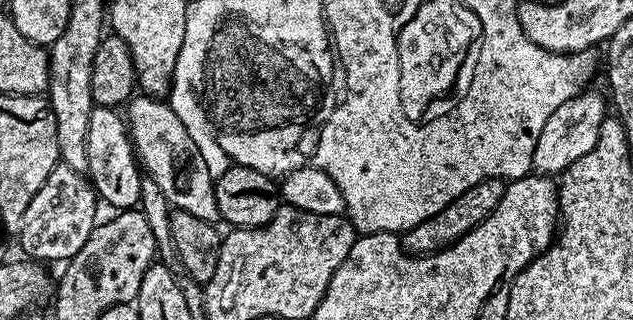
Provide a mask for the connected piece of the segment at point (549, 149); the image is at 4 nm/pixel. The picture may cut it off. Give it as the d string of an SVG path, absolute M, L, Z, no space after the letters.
M591 92L578 93L569 99L569 103L561 103L561 107L549 115L533 151L533 169L536 174L562 175L574 161L581 159L581 155L597 147L601 123L609 116L609 101L604 94L603 98L601 94Z

